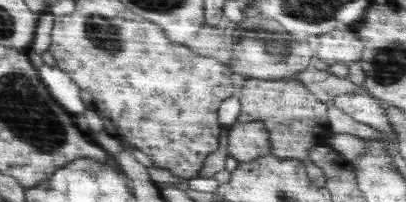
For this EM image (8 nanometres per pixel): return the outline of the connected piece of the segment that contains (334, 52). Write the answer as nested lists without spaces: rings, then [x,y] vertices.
[[[334,31],[318,36],[320,45],[314,58],[330,64],[350,64],[363,57],[366,46],[356,33],[351,31]]]

